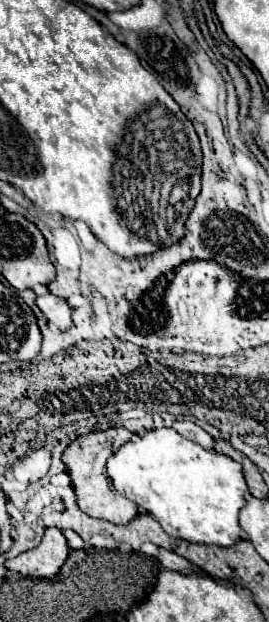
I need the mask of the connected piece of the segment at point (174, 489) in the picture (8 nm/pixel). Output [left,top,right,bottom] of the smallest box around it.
[108,427,248,547]

